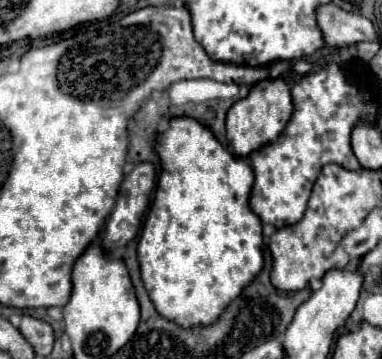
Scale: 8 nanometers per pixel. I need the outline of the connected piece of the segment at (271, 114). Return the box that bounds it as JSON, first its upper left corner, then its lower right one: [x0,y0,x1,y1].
[227,77,293,159]

